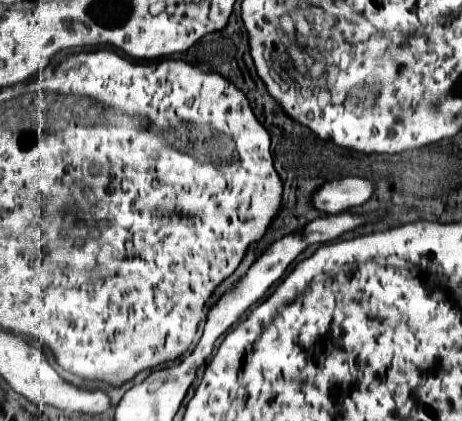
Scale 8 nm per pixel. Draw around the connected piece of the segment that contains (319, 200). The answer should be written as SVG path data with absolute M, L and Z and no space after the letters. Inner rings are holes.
M368 178L330 180L314 192L312 204L326 214L338 214L362 206L376 192L376 184Z

